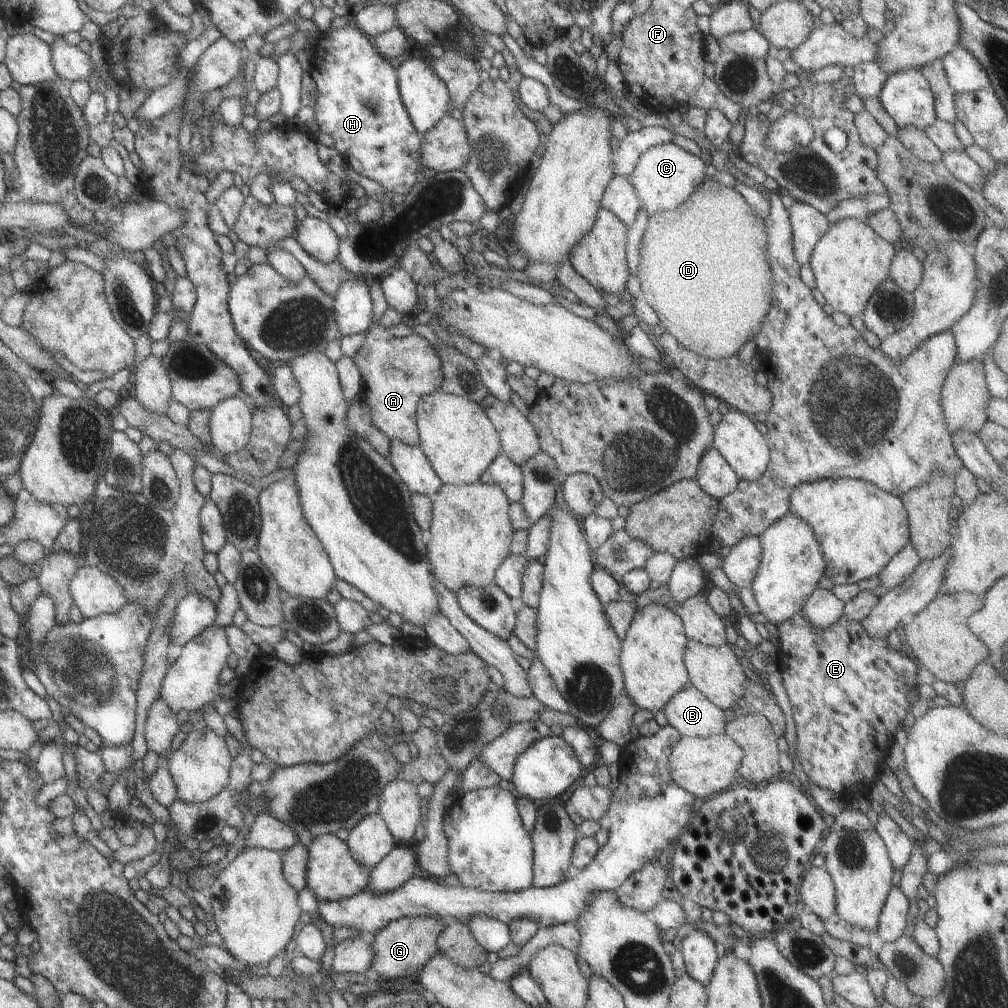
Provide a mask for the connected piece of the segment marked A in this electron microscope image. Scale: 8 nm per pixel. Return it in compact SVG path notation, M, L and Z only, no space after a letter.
M373 325L363 337L352 361L362 378L361 398L369 407L373 426L387 436L389 442L418 444L416 408L419 399L439 390L442 370L436 350L415 333L404 337L392 336L388 329Z

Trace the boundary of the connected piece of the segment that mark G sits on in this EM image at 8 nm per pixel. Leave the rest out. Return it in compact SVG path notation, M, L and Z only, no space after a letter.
M407 915L391 921L372 934L370 943L374 957L365 975L374 978L401 978L415 972L437 951L436 938L446 924L447 922L431 915Z

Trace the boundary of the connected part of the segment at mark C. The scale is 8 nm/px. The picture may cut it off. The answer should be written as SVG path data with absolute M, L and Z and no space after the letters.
M661 143L651 148L648 148L637 159L635 166L631 169L631 172L627 175L628 181L632 184L632 189L635 194L640 198L640 209L645 209L648 214L655 211L671 210L678 204L681 204L694 190L696 186L699 186L707 176L705 175L706 164L703 161L685 151L674 143Z

